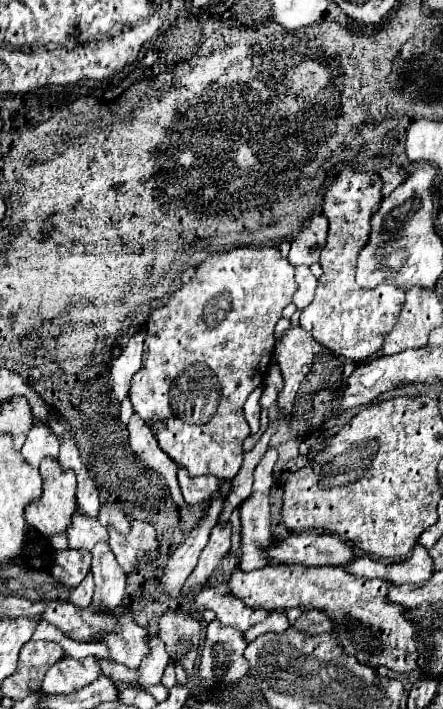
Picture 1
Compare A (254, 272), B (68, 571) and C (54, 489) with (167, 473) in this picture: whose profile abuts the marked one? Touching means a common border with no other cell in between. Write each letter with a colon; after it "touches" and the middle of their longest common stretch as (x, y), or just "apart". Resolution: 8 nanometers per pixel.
A: touches (156, 439)
B: apart
C: apart

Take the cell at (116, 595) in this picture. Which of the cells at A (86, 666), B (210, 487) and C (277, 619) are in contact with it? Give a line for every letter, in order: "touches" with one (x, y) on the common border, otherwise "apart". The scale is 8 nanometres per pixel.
A: apart
B: apart
C: apart

